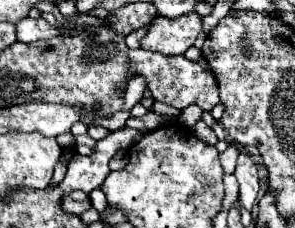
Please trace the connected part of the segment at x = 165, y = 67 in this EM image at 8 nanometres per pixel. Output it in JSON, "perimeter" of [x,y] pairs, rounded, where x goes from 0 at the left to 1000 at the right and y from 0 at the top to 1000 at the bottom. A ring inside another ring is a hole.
{"perimeter":[[[441,215],[434,250],[441,250],[441,285],[447,285],[454,320],[475,320],[495,338],[495,373],[515,399],[529,443],[549,443],[597,478],[631,478],[637,461],[671,461],[692,487],[712,487],[746,443],[732,346],[685,285],[631,259],[624,241],[563,250],[549,232],[522,232],[522,224]]]}

